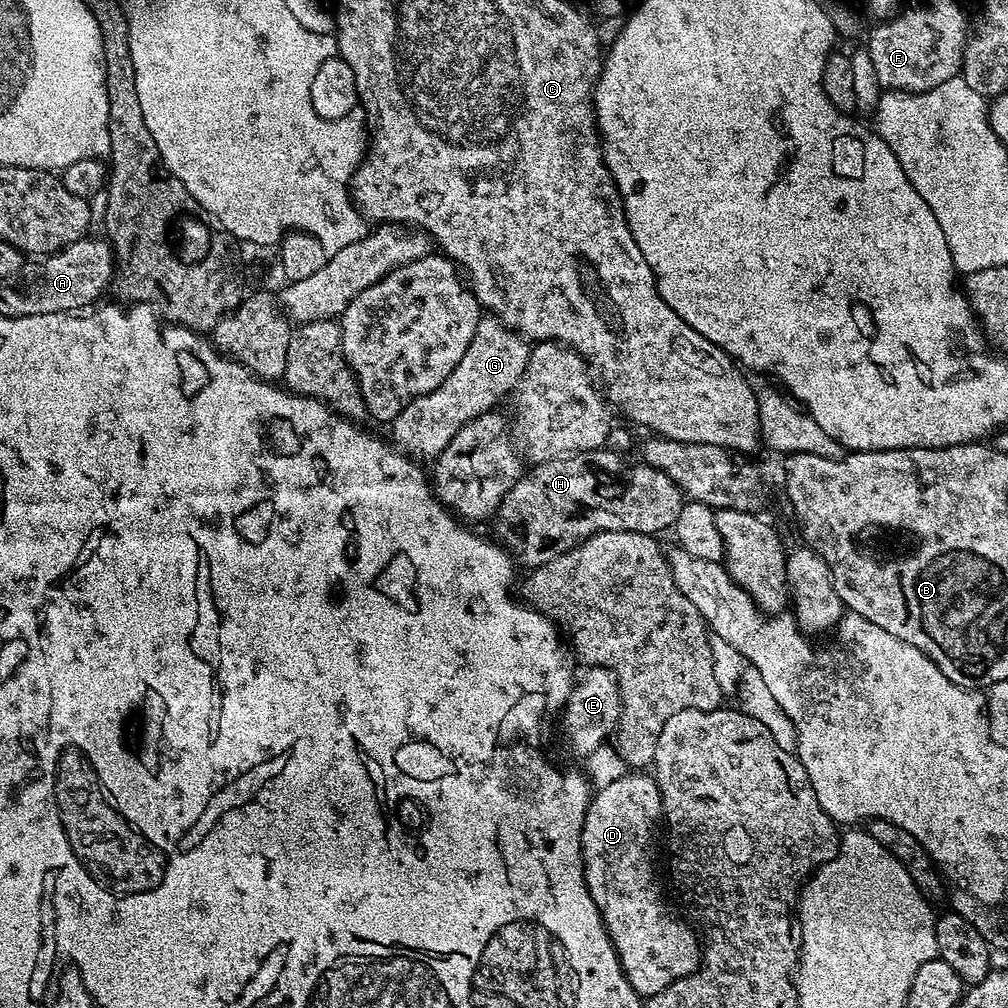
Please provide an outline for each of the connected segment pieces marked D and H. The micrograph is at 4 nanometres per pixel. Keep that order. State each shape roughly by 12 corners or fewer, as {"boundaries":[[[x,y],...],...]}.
{"boundaries":[[[655,779],[595,789],[580,845],[590,898],[647,998],[700,967],[648,847]],[[616,452],[531,465],[494,523],[531,570],[599,532],[661,534],[686,503]]]}

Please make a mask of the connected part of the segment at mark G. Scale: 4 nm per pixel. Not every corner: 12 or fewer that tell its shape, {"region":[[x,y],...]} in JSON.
{"region":[[485,315],[446,382],[392,419],[391,443],[431,461],[495,409],[529,341]]}

